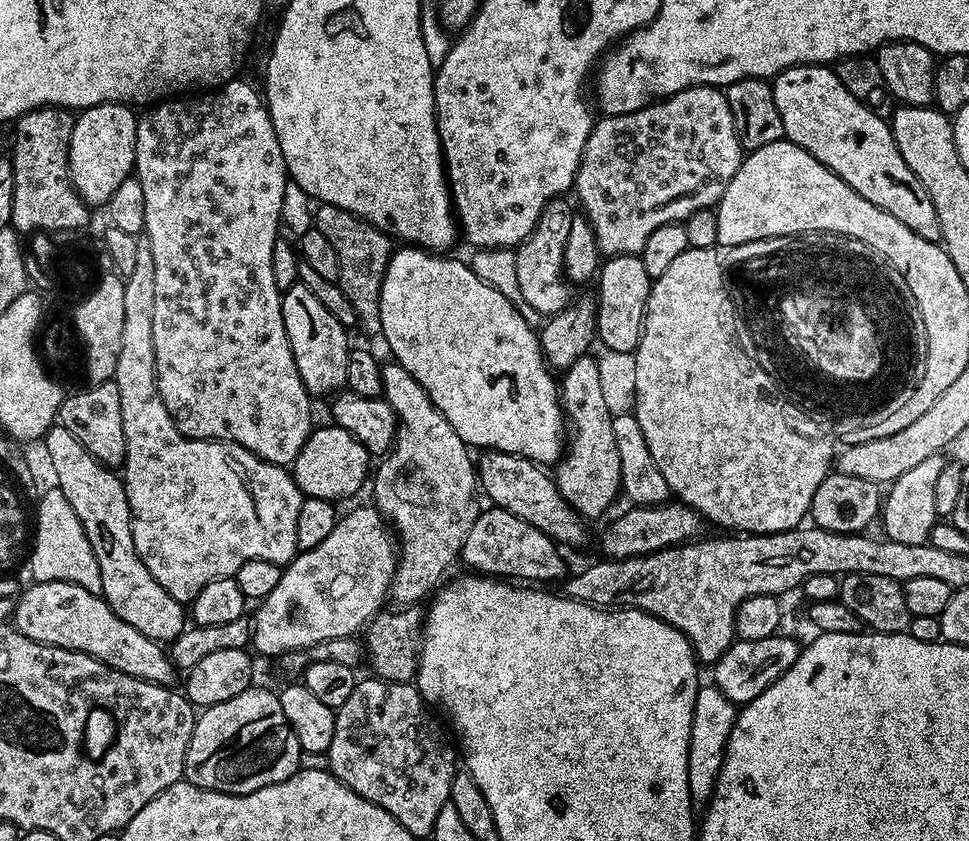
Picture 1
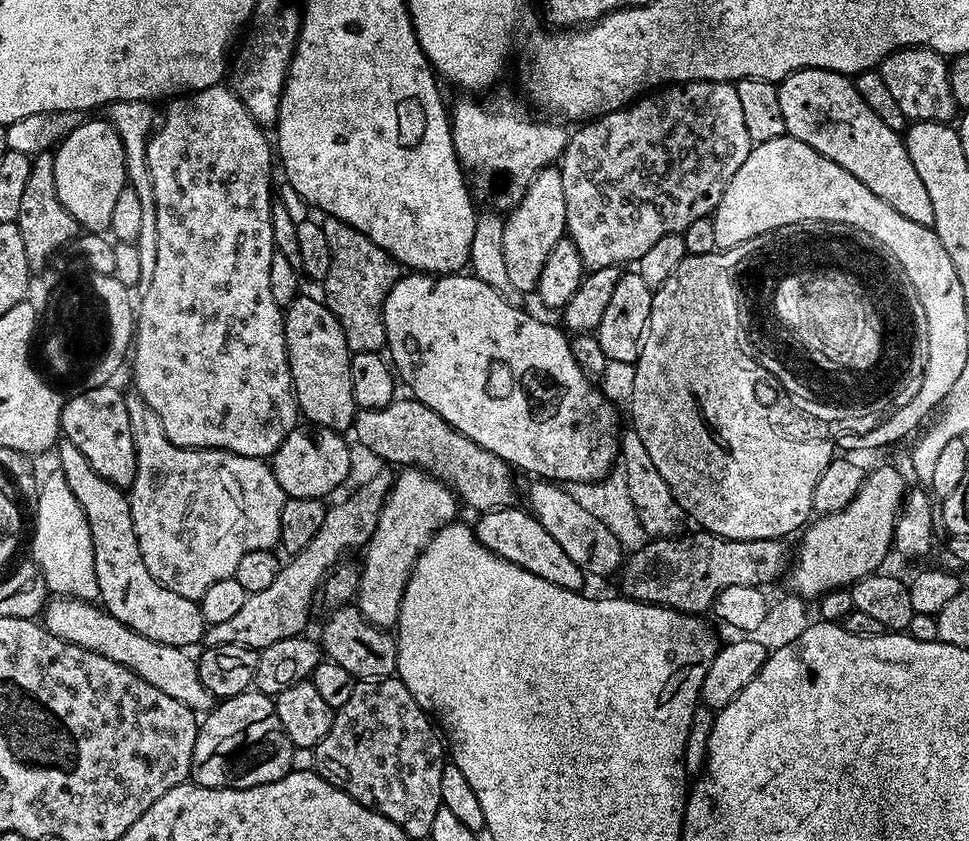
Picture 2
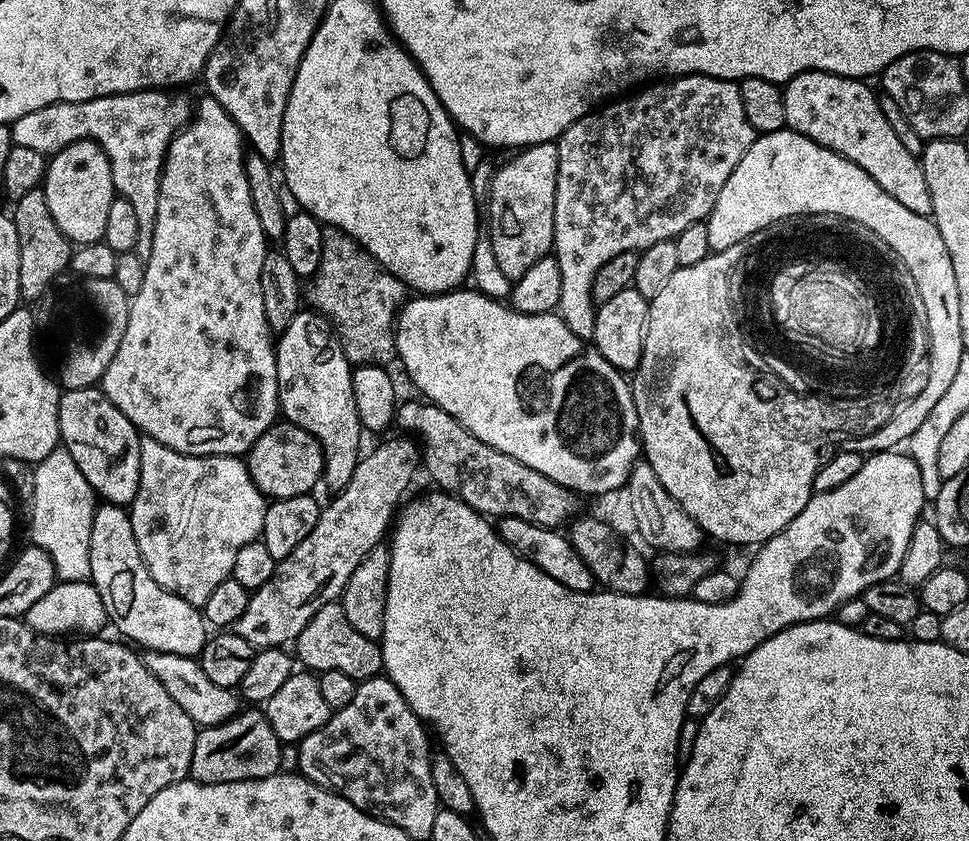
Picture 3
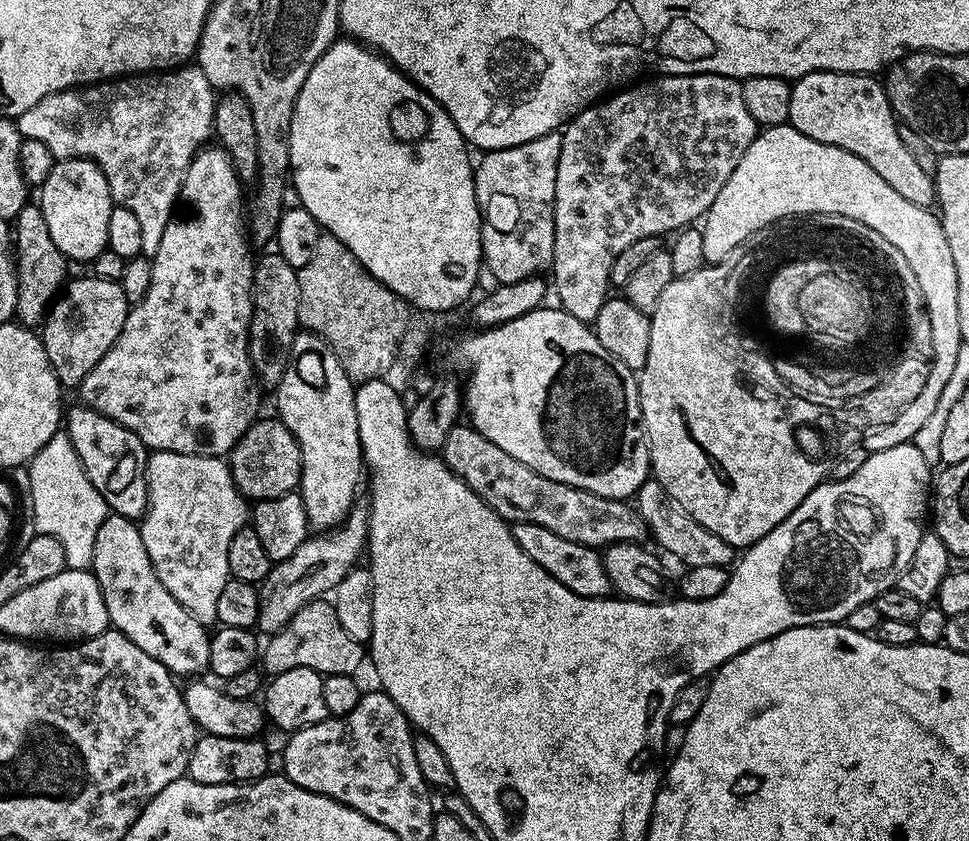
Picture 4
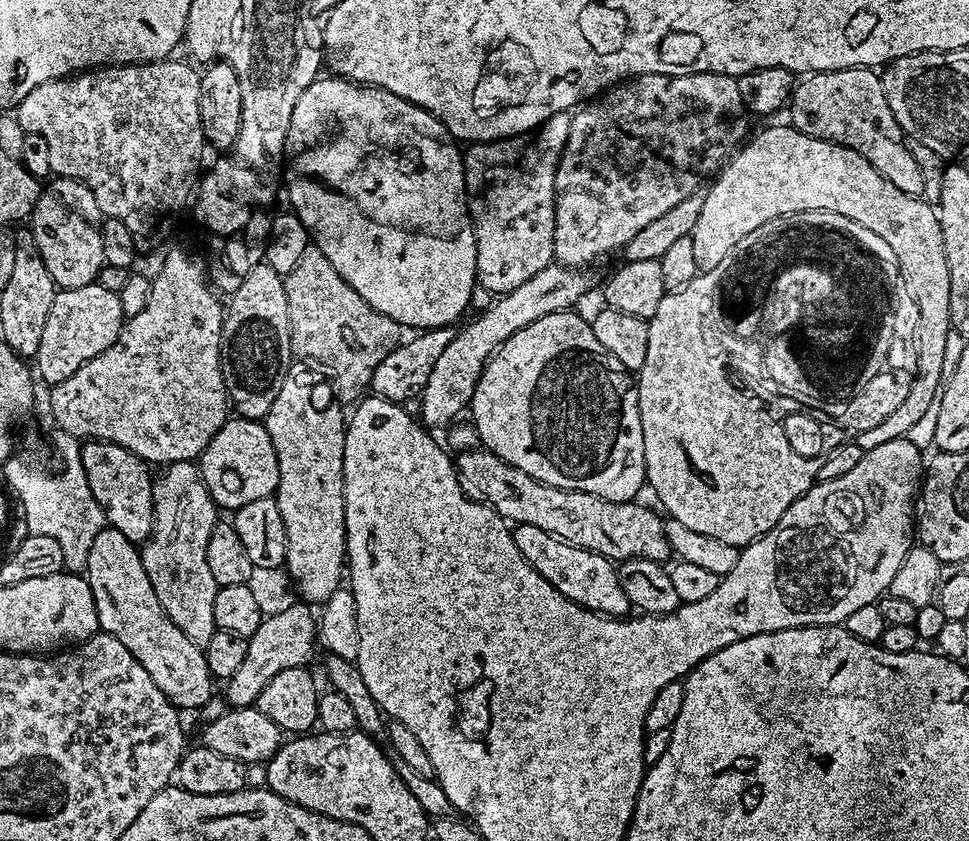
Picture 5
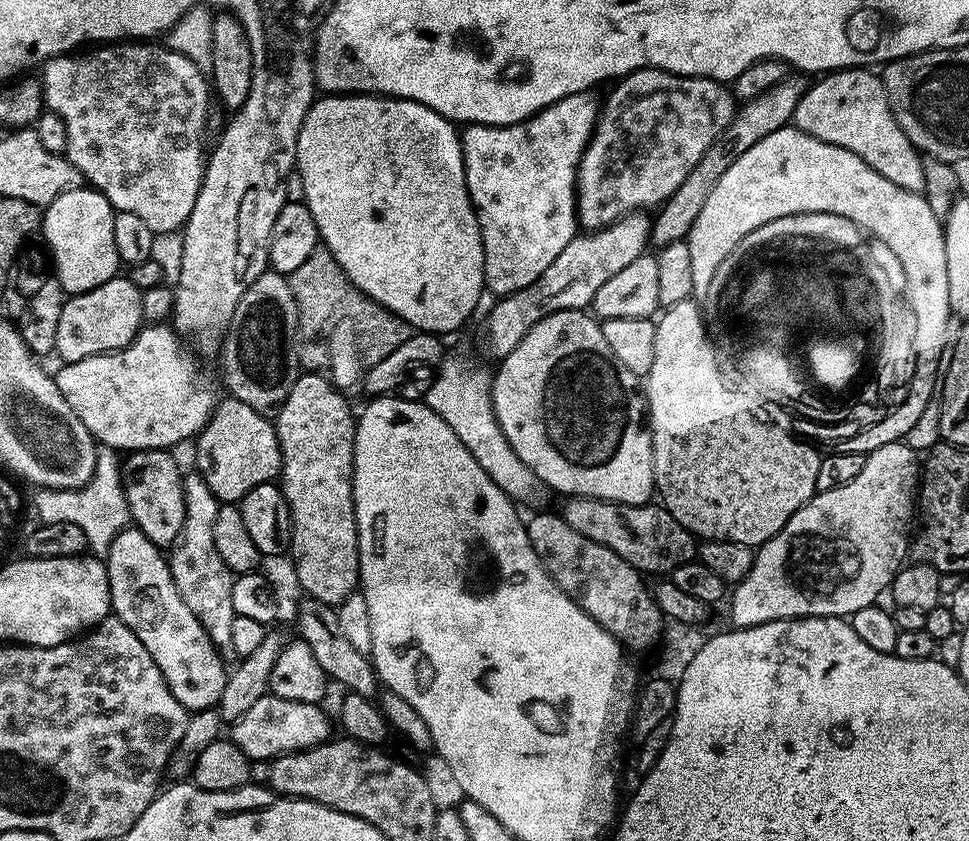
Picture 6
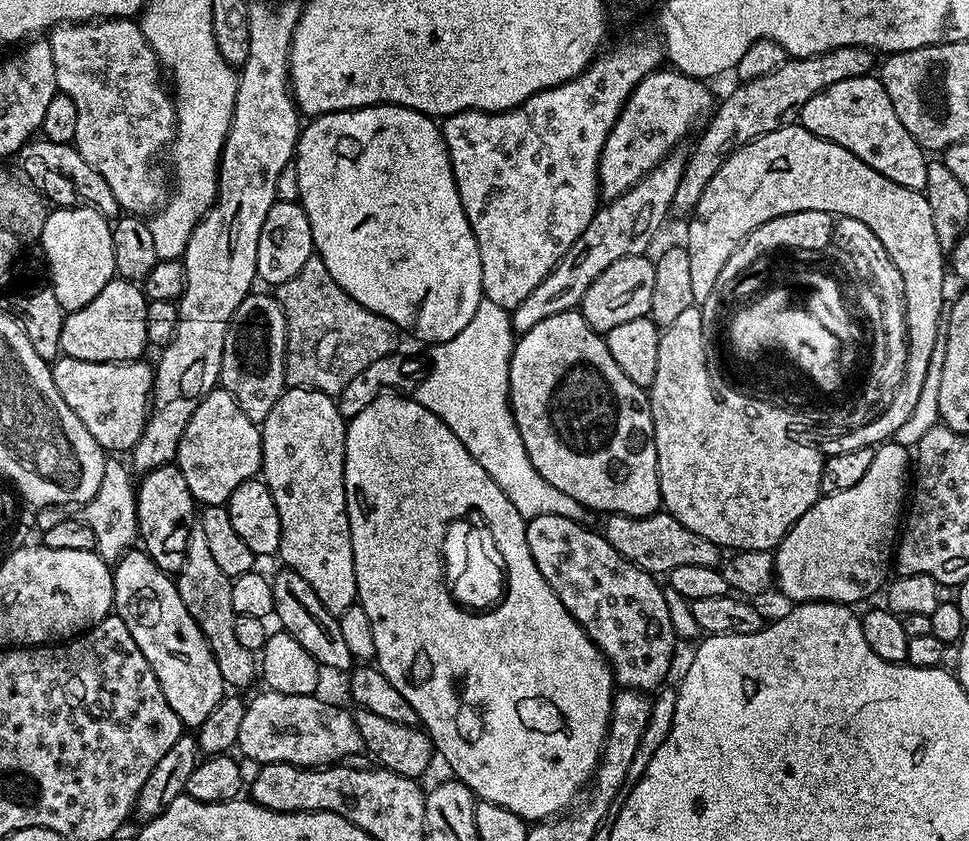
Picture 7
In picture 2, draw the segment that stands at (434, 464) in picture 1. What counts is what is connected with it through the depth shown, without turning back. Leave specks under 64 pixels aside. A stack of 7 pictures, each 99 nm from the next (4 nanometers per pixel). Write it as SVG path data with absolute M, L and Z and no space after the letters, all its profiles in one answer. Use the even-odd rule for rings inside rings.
M415 466L405 467L401 472L404 473L392 481L392 489L378 514L378 526L374 526L374 534L363 549L364 565L358 568L360 581L354 597L360 613L373 626L385 630L397 627L406 584L422 550L438 529L457 519L458 497L448 485Z

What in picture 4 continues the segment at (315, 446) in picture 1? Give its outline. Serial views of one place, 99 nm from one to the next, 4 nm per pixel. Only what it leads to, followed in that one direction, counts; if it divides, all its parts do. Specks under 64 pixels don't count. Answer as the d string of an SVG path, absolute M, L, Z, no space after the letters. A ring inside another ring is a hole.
M272 418L272 420L257 419L251 424L246 431L240 435L240 440L235 444L231 450L230 455L227 457L226 463L232 469L232 480L236 484L236 489L239 490L241 496L247 498L249 501L255 502L257 500L269 500L270 498L278 498L285 496L288 492L295 492L300 486L300 450L299 444L295 440L294 434L290 432L279 418Z

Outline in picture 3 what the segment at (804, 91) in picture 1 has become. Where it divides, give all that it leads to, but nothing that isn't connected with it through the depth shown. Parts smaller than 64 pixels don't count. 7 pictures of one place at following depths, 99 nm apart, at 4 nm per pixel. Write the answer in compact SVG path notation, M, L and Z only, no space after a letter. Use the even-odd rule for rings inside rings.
M800 72L782 88L786 106L785 125L866 170L876 185L886 190L886 194L898 198L906 210L931 217L932 199L926 186L923 163L899 142L880 109L877 93L872 93L864 84L867 83L855 76Z

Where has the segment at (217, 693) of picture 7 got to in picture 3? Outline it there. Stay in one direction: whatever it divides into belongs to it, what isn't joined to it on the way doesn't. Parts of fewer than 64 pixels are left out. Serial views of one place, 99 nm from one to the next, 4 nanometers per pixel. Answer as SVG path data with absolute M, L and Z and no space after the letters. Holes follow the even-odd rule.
M101 503L94 514L94 526L90 530L90 582L102 598L111 627L116 627L125 636L121 636L125 641L133 645L141 644L141 649L196 658L204 649L204 643L210 639L201 609L178 598L178 594L158 586L158 582L150 578L150 570L144 565L138 542L134 542L131 515L119 504Z

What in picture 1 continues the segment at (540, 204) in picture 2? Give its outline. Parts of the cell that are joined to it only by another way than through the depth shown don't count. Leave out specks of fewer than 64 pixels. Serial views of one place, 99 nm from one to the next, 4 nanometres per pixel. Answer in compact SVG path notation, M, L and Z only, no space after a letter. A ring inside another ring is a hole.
M564 198L551 200L542 210L532 233L515 249L518 287L522 289L526 302L530 302L530 306L534 306L534 310L538 310L544 318L562 311L574 296L564 275L566 238L570 238L570 222L574 215L574 208L566 201Z

